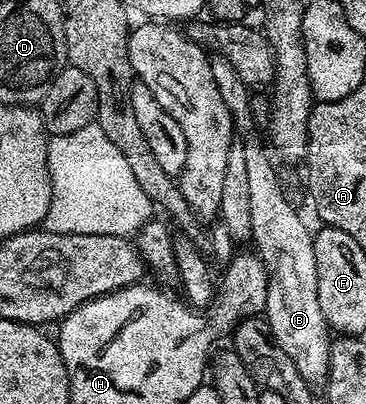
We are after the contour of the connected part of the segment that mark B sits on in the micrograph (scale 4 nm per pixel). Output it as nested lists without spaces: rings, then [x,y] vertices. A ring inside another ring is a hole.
[[[224,55],[211,56],[210,73],[214,73],[214,85],[218,85],[222,105],[226,105],[226,109],[233,117],[235,130],[239,134],[240,131],[244,134],[242,142],[250,180],[252,230],[250,243],[260,256],[260,260],[264,262],[268,274],[264,315],[272,330],[274,341],[282,349],[282,353],[286,353],[286,357],[294,361],[294,369],[302,373],[306,382],[313,385],[323,384],[328,377],[332,344],[330,328],[322,317],[322,305],[318,305],[318,264],[314,261],[313,232],[308,231],[303,217],[292,208],[284,196],[280,183],[276,180],[273,156],[265,140],[263,138],[260,140],[255,135],[256,123],[252,120],[252,99],[248,96],[251,95],[250,88],[242,81],[242,77],[238,77],[234,65],[230,65],[230,61],[226,61]]]

